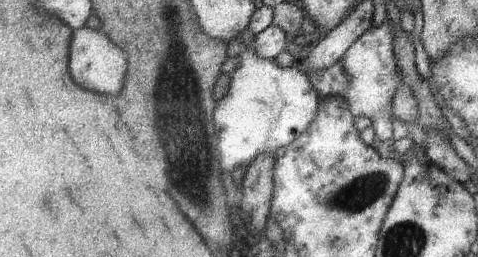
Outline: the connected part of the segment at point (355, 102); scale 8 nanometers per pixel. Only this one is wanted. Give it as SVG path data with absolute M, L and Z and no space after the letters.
M389 21L377 27L369 28L344 55L344 64L352 77L352 88L346 95L349 107L355 116L366 116L372 121L372 126L381 141L393 139L393 97L395 97L400 86L403 83L398 76L398 65L396 64L396 53L394 52L394 26Z

